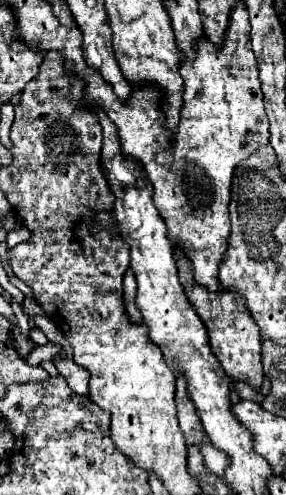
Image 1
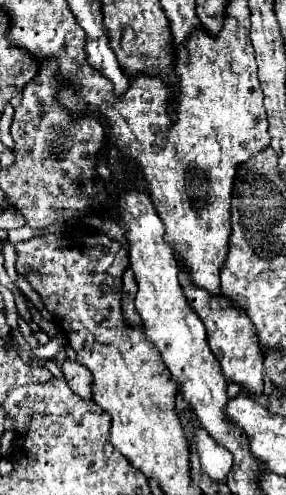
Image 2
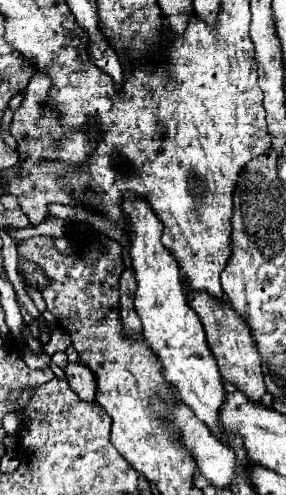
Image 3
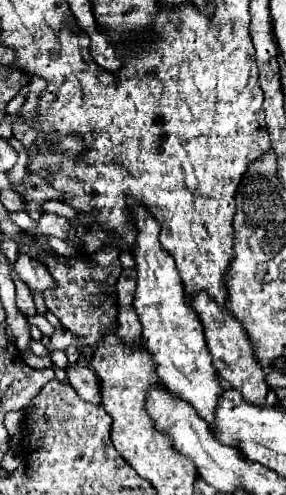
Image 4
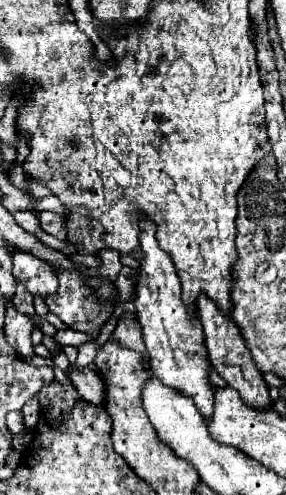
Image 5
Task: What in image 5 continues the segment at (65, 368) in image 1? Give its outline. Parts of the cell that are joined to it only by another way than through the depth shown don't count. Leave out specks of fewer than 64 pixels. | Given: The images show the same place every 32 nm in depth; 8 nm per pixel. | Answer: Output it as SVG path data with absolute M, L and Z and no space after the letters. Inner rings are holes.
M70 368L70 380L74 384L74 388L80 392L80 396L84 400L88 400L94 406L104 406L106 404L106 384L100 378L100 374L94 368Z

